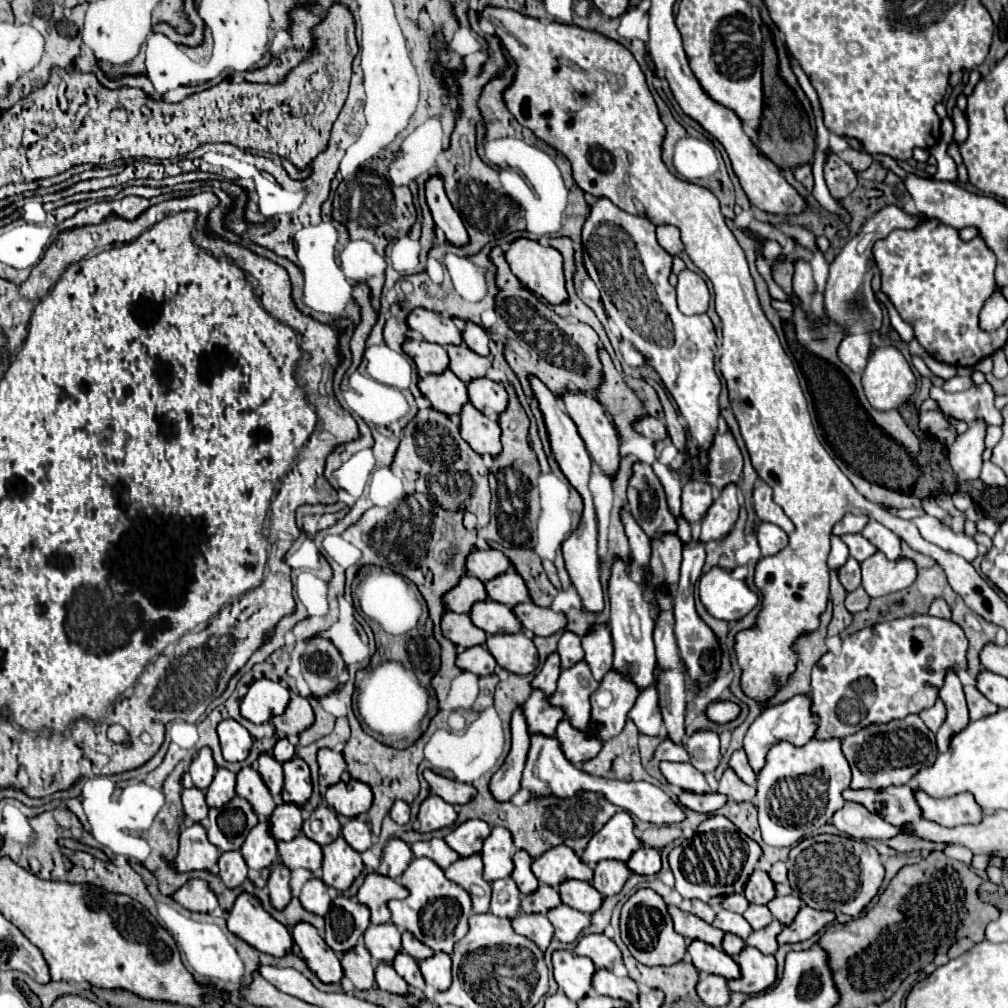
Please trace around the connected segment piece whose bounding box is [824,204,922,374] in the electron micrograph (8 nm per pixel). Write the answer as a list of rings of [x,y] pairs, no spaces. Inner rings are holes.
[[[896,204],[884,206],[882,210],[878,210],[872,218],[864,222],[864,226],[860,228],[860,234],[856,234],[840,250],[840,254],[830,262],[830,274],[824,288],[824,310],[828,318],[844,332],[844,338],[840,340],[840,346],[838,346],[838,358],[856,374],[864,372],[864,366],[868,362],[870,348],[872,348],[872,334],[880,332],[882,328],[882,310],[870,286],[874,270],[876,270],[876,262],[872,258],[872,246],[876,240],[886,238],[892,230],[896,228],[912,230],[920,222],[922,222],[920,214],[910,214]]]

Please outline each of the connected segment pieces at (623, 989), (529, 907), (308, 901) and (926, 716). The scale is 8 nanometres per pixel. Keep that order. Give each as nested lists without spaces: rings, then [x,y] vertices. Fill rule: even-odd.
[[[604,968],[594,970],[592,988],[598,994],[606,994],[606,996],[620,998],[620,1000],[626,1000],[626,1002],[638,1000],[638,986],[636,986],[636,982],[632,978],[628,978],[628,976],[620,978],[614,972],[604,970]]]
[[[540,884],[532,894],[526,894],[522,898],[520,908],[522,908],[522,912],[546,912],[558,904],[560,904],[558,890],[554,890],[552,886]]]
[[[310,878],[302,892],[300,892],[300,902],[306,910],[324,916],[328,912],[330,906],[330,894],[328,894],[328,886],[320,880],[320,878]]]
[[[936,700],[936,704],[934,704],[932,708],[922,710],[922,712],[920,712],[920,718],[924,720],[924,724],[926,724],[932,732],[936,732],[936,730],[940,728],[940,724],[944,722],[944,718],[946,718],[946,708],[944,708],[942,700]]]

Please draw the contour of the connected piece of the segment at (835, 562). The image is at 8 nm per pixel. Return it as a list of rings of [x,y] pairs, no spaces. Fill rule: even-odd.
[[[834,534],[830,536],[830,542],[832,542],[832,550],[828,554],[828,566],[832,570],[838,570],[848,560],[848,546],[844,546],[844,542]]]

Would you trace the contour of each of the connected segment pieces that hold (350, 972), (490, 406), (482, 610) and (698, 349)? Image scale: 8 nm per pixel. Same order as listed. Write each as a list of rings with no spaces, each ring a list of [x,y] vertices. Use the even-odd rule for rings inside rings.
[[[358,942],[352,950],[346,950],[340,954],[340,962],[342,962],[342,970],[344,976],[358,988],[358,990],[368,990],[372,988],[374,982],[374,964],[372,964],[372,956],[368,954],[366,946],[362,942]]]
[[[474,378],[466,384],[466,388],[472,406],[492,420],[496,420],[498,414],[508,404],[508,394],[502,388],[502,384],[492,382],[488,378]]]
[[[494,600],[476,602],[470,608],[470,620],[486,634],[514,634],[522,630],[522,624],[512,614],[512,610]]]
[[[598,198],[596,204],[590,206],[590,214],[582,226],[582,246],[584,246],[584,266],[600,290],[602,304],[608,312],[608,318],[618,326],[620,338],[630,342],[644,360],[656,370],[662,378],[666,390],[678,404],[682,418],[686,420],[692,436],[696,438],[702,458],[708,442],[712,442],[712,434],[718,430],[718,394],[720,394],[720,378],[714,368],[716,354],[716,332],[706,314],[686,316],[676,306],[676,290],[668,284],[668,276],[672,272],[672,256],[656,242],[654,224],[644,218],[630,214],[618,206],[614,206],[608,198]]]

